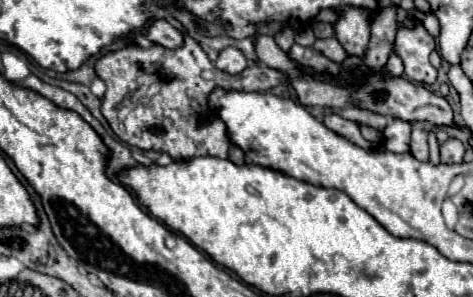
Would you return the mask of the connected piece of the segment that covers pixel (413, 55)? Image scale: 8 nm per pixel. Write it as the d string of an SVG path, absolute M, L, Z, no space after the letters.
M423 24L417 28L401 28L397 30L395 54L403 60L405 76L415 82L433 84L437 80L437 70L429 62L429 54L435 50L435 40Z

